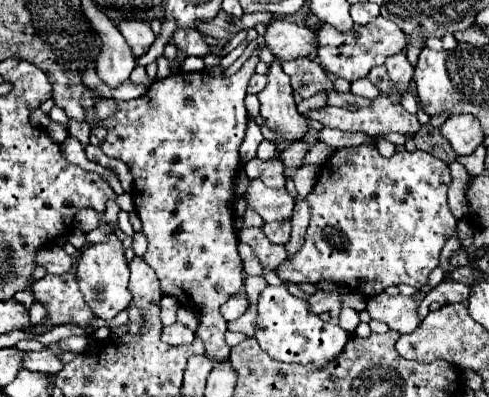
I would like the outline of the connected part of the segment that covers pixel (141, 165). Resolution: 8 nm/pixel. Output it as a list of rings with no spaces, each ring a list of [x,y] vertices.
[[[257,51],[243,63],[243,67],[233,77],[213,77],[207,71],[199,73],[173,73],[167,79],[155,81],[143,97],[131,101],[119,101],[115,117],[109,117],[105,123],[95,123],[93,105],[99,101],[99,95],[85,91],[85,109],[87,123],[107,127],[107,137],[103,141],[103,153],[121,159],[127,163],[133,175],[133,203],[135,211],[143,223],[143,233],[149,239],[149,249],[143,255],[143,261],[157,273],[161,281],[161,293],[175,297],[179,305],[191,309],[197,319],[197,337],[205,345],[205,355],[211,361],[227,361],[231,347],[225,343],[227,323],[219,313],[219,307],[243,287],[243,263],[237,251],[237,233],[235,233],[235,211],[233,203],[237,199],[233,185],[237,171],[241,169],[239,147],[245,137],[247,127],[247,109],[245,109],[245,89],[255,73],[259,57]]]

